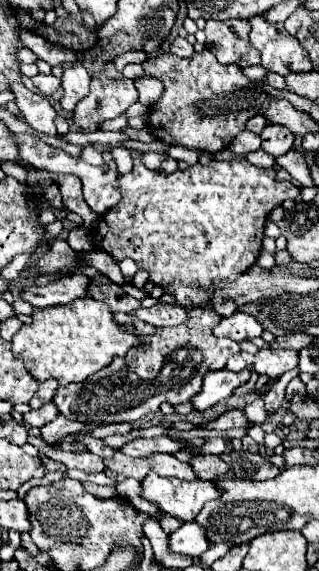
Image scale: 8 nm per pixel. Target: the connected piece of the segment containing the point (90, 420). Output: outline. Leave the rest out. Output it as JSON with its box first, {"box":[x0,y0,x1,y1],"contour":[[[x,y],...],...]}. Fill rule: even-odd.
{"box":[52,306,240,428],"contour":[[[198,306],[188,308],[188,318],[184,324],[172,328],[156,328],[156,332],[150,336],[138,336],[134,324],[120,324],[120,328],[134,334],[142,342],[142,346],[130,348],[128,354],[122,358],[114,358],[114,362],[108,368],[102,368],[100,372],[92,374],[88,380],[84,380],[84,384],[68,384],[64,388],[58,388],[58,392],[52,398],[52,404],[62,416],[78,420],[88,428],[96,428],[100,424],[140,420],[146,414],[156,412],[162,402],[188,402],[188,396],[200,392],[200,384],[206,372],[222,370],[230,356],[240,354],[238,342],[212,336],[212,328],[218,322],[220,316],[214,314],[212,308]],[[184,346],[188,346],[188,360],[172,362],[176,366],[164,366],[168,354]]]}

